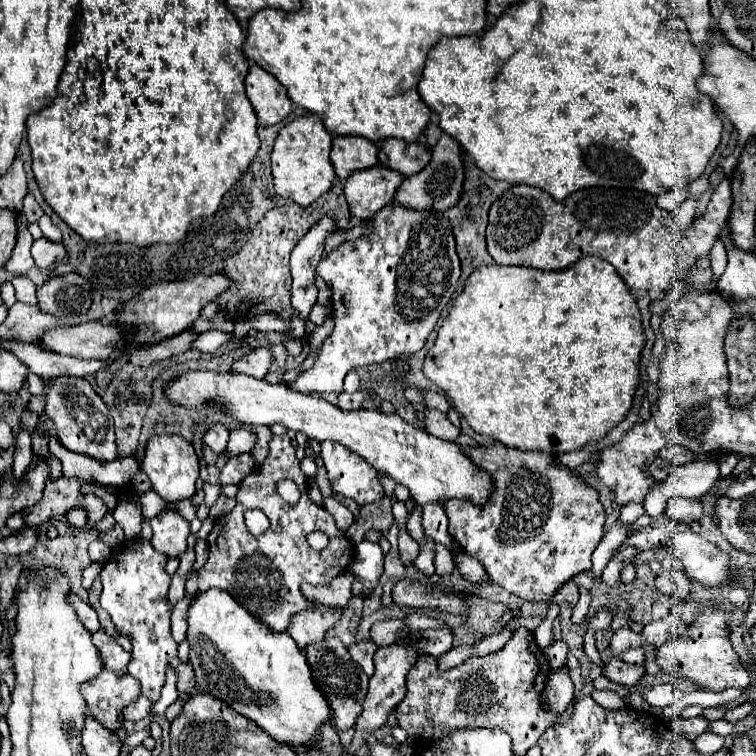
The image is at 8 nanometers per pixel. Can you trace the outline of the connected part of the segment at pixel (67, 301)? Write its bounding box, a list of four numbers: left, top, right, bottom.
[36,274,90,316]

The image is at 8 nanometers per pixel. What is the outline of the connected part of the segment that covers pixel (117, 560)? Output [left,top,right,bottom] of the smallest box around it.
[100,540,196,702]

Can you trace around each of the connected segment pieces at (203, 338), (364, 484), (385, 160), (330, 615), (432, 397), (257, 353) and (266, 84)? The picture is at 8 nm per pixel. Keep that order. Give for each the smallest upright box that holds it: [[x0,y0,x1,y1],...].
[[193,330,230,353],[320,442,384,506],[378,140,430,176],[290,606,340,648],[422,390,450,412],[234,348,274,378],[246,66,292,124]]

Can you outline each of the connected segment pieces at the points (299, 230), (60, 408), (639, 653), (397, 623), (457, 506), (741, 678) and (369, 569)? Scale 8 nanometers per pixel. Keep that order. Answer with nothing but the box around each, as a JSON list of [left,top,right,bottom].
[[216,182,350,322],[44,376,118,462],[622,648,646,664],[370,620,410,646],[440,442,606,602],[656,608,750,692],[348,540,384,584]]

